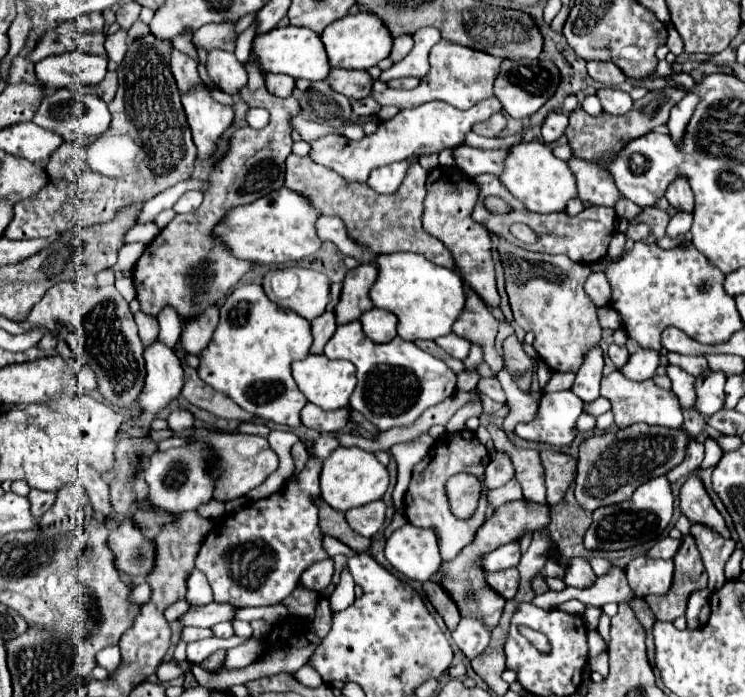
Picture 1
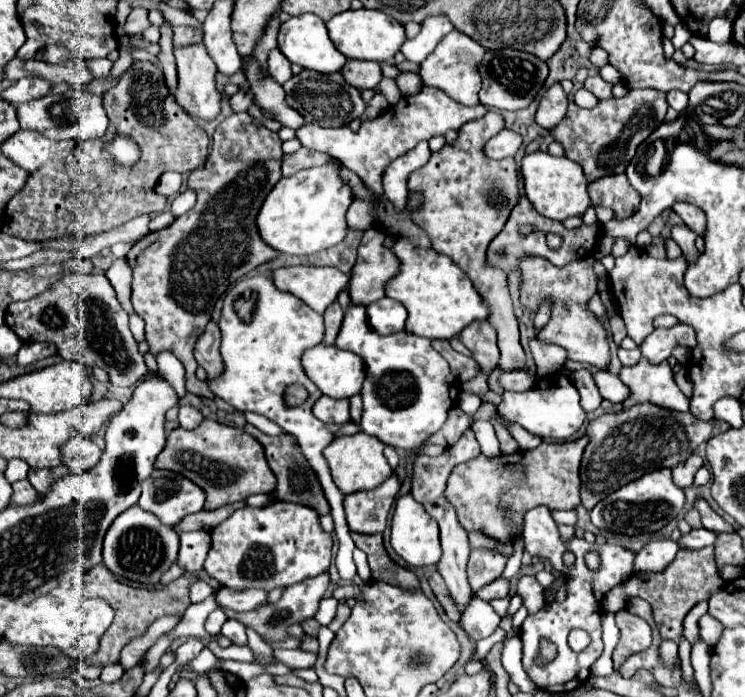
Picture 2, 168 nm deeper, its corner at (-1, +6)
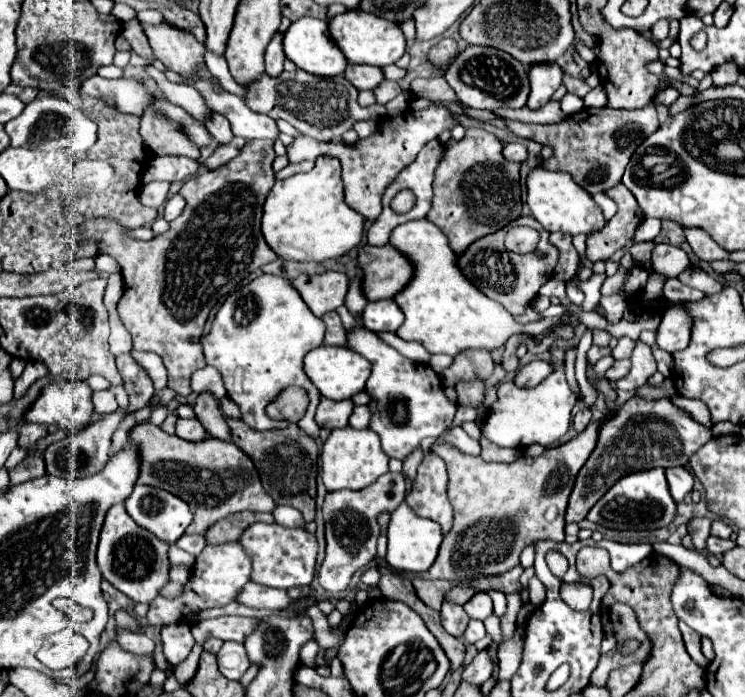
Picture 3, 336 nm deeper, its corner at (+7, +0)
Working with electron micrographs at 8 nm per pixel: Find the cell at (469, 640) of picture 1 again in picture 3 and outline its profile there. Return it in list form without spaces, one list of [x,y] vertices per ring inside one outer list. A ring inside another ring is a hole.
[[[469,621],[467,631],[465,631],[465,641],[477,643],[483,637],[485,637],[485,625],[481,621]]]

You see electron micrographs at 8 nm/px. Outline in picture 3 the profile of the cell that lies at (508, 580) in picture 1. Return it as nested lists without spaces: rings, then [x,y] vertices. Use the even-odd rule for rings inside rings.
[[[475,593],[465,605],[463,609],[467,611],[467,615],[471,619],[479,619],[479,621],[485,621],[491,613],[493,613],[493,603],[491,603],[491,597],[487,593]]]

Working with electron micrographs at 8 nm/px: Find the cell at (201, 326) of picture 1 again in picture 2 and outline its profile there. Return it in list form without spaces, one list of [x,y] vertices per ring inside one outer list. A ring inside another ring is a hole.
[[[209,321],[205,331],[199,335],[195,349],[193,349],[197,363],[207,371],[209,379],[217,377],[223,369],[223,361],[221,361],[221,355],[219,355],[219,343],[221,343],[219,325],[215,321]]]

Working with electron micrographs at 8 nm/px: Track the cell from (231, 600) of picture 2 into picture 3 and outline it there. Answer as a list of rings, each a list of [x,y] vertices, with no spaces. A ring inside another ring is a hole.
[[[247,583],[247,587],[243,587],[243,595],[239,595],[237,601],[255,609],[287,609],[293,603],[287,591],[263,587],[259,583]]]

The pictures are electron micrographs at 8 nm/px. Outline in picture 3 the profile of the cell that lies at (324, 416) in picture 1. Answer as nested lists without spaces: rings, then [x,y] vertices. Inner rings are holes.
[[[321,397],[321,403],[319,403],[319,407],[317,407],[315,421],[319,423],[319,427],[325,427],[325,429],[347,427],[349,415],[351,415],[353,407],[355,407],[355,405],[353,405],[351,399],[333,401],[333,399]]]

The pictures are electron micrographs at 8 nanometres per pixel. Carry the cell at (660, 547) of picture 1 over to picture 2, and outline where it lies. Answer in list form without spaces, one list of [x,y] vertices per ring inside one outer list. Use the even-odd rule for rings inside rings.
[[[693,529],[691,533],[687,533],[687,535],[683,535],[679,541],[677,541],[677,545],[683,549],[683,547],[687,547],[687,549],[701,549],[701,547],[707,547],[707,545],[713,545],[713,541],[715,541],[715,533],[711,533],[711,531],[707,531],[707,529]]]

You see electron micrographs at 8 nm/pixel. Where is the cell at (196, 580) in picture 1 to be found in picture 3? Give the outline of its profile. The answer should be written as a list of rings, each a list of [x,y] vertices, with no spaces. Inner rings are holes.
[[[185,533],[185,535],[179,537],[179,541],[175,545],[185,549],[187,553],[191,553],[193,557],[197,557],[207,547],[207,539],[205,539],[205,535],[197,535],[197,533],[189,535],[189,533]]]

